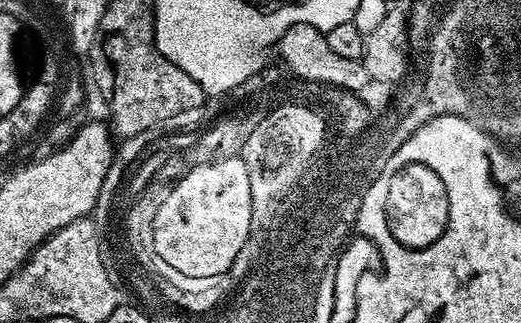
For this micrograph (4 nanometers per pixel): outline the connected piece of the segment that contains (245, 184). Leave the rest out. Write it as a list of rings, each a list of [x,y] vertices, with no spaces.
[[[240,156],[205,163],[168,187],[154,214],[152,253],[192,279],[228,274],[252,224],[251,180]]]

